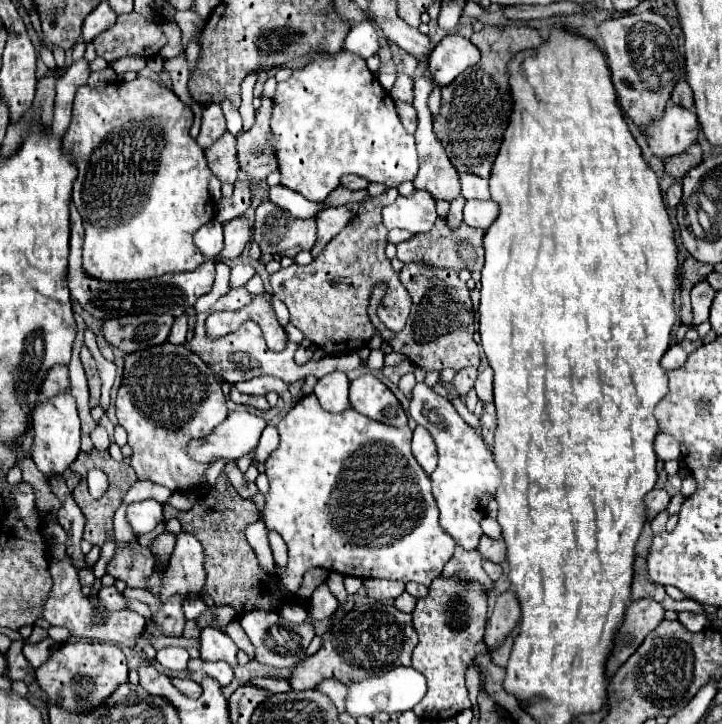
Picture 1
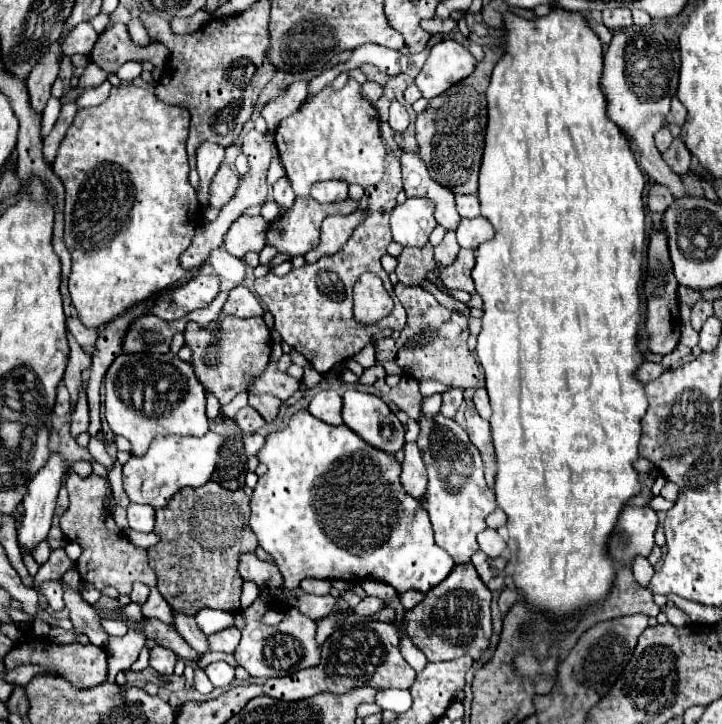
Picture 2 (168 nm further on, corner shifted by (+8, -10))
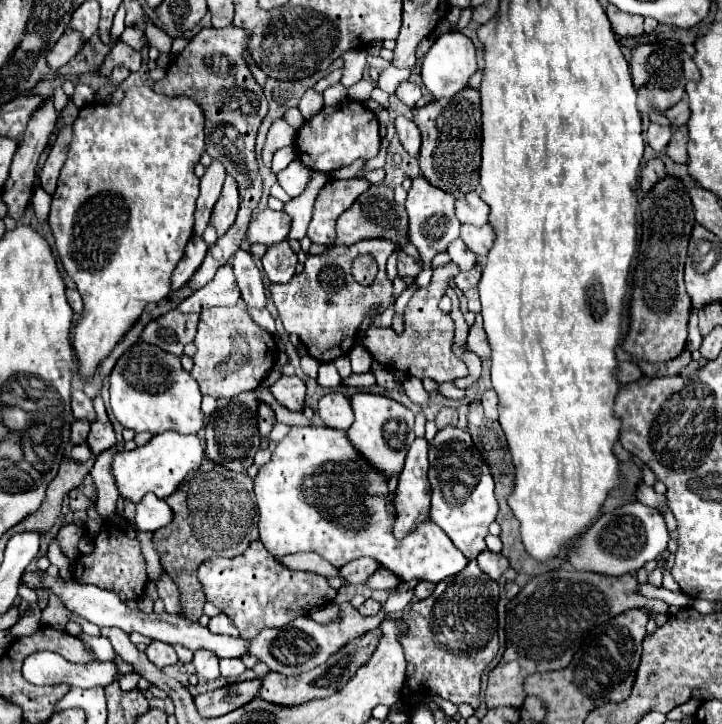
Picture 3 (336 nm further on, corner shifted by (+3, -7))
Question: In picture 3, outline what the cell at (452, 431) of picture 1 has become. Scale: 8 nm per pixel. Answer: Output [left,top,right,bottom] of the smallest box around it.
[428,427,498,559]

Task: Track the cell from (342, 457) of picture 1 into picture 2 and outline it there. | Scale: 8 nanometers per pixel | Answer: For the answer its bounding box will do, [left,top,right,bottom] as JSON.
[251,410,453,592]

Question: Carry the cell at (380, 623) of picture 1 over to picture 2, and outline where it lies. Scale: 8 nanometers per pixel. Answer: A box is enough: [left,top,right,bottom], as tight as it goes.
[263,620,417,702]

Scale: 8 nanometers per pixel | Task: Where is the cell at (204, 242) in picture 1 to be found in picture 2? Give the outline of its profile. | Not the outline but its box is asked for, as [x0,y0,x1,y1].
[205,248,245,286]

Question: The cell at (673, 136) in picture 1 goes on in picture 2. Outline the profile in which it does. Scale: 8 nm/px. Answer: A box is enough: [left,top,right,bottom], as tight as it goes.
[655,124,673,152]

